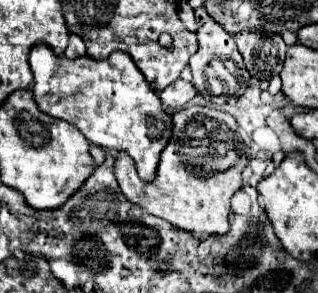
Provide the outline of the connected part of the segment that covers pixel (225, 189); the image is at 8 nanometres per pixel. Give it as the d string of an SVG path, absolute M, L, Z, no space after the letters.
M185 107L179 113L175 113L171 117L171 121L173 121L173 131L175 129L177 131L169 139L169 145L163 149L157 175L151 183L143 181L137 175L137 171L133 167L133 159L127 153L121 151L115 157L113 171L119 181L121 193L129 201L141 205L147 213L157 215L157 217L173 223L179 229L187 229L195 237L209 237L209 235L217 235L217 233L227 233L229 231L229 199L237 189L241 189L241 173L247 165L247 159L243 153L243 139L241 139L241 133L237 131L239 125L229 113L223 113L223 111L217 111L211 107Z

